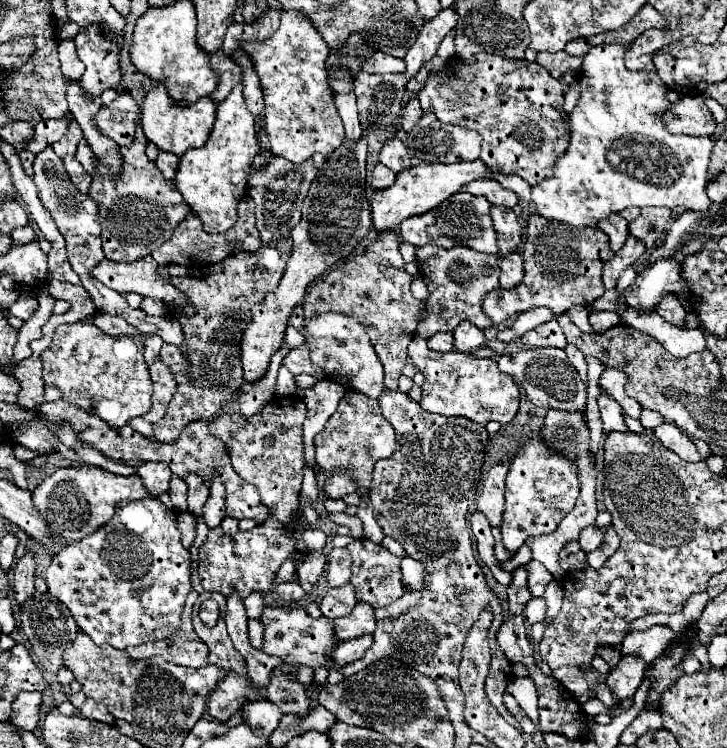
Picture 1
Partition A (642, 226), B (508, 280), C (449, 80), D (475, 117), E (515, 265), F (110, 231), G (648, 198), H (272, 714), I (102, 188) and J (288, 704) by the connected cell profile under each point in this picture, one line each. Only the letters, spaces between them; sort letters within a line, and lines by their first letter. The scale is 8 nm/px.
A
B E
C D
F I
G
H
J

